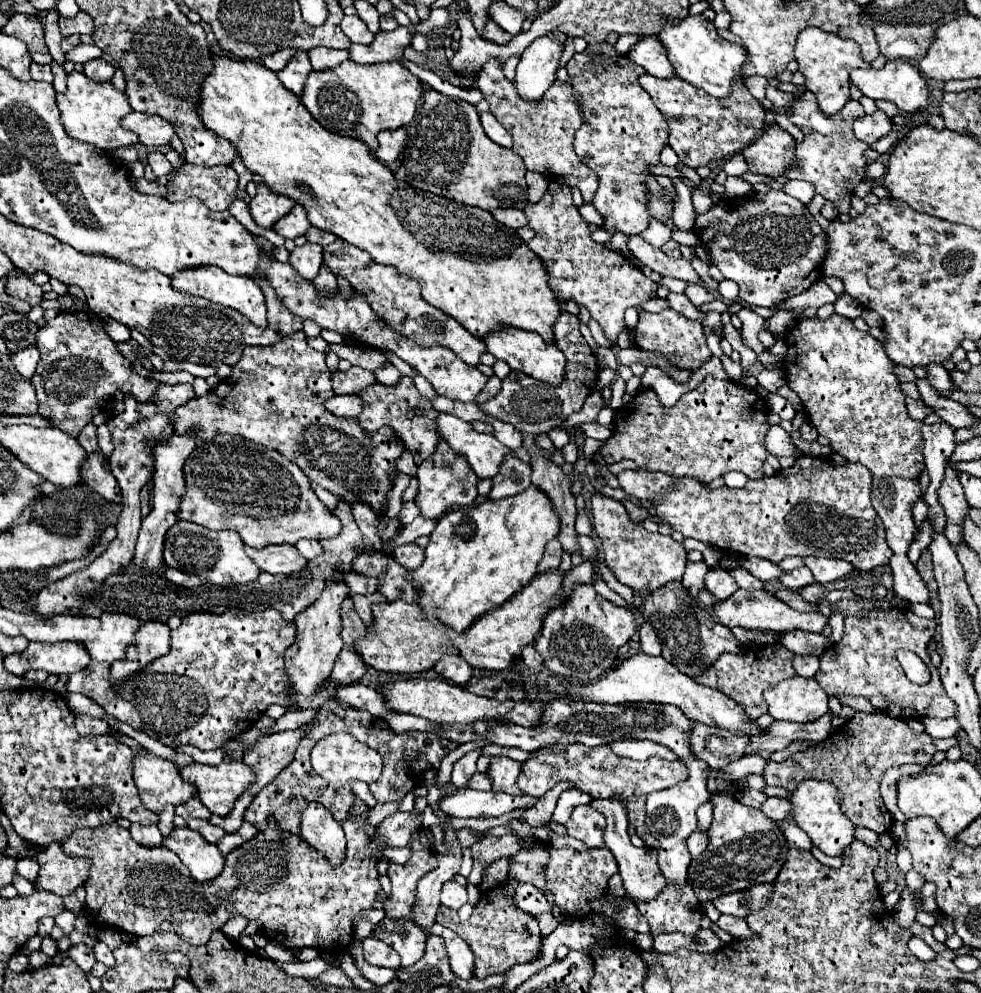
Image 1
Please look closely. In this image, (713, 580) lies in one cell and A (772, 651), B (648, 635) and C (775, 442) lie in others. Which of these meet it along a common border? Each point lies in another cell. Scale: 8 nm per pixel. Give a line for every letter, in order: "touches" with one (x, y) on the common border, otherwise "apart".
A: apart
B: apart
C: apart

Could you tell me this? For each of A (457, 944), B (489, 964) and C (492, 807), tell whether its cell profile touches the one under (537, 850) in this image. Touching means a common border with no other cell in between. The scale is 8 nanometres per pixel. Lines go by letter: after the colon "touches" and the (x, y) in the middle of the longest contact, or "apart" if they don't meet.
A: apart
B: touches (515, 878)
C: apart

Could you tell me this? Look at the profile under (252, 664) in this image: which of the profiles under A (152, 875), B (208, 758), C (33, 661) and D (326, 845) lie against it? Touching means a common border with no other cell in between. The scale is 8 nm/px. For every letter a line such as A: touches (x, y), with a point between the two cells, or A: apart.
A: apart
B: touches (197, 747)
C: touches (81, 669)
D: apart

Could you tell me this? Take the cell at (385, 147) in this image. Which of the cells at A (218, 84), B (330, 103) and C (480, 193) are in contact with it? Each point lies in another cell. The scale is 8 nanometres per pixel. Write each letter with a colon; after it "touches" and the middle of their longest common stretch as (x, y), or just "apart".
A: touches (377, 157)
B: touches (385, 130)
C: touches (404, 141)

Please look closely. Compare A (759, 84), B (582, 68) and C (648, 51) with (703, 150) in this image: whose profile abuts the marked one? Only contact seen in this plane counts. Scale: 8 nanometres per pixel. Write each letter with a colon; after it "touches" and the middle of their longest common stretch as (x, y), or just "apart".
A: touches (750, 93)
B: touches (655, 106)
C: touches (659, 77)

